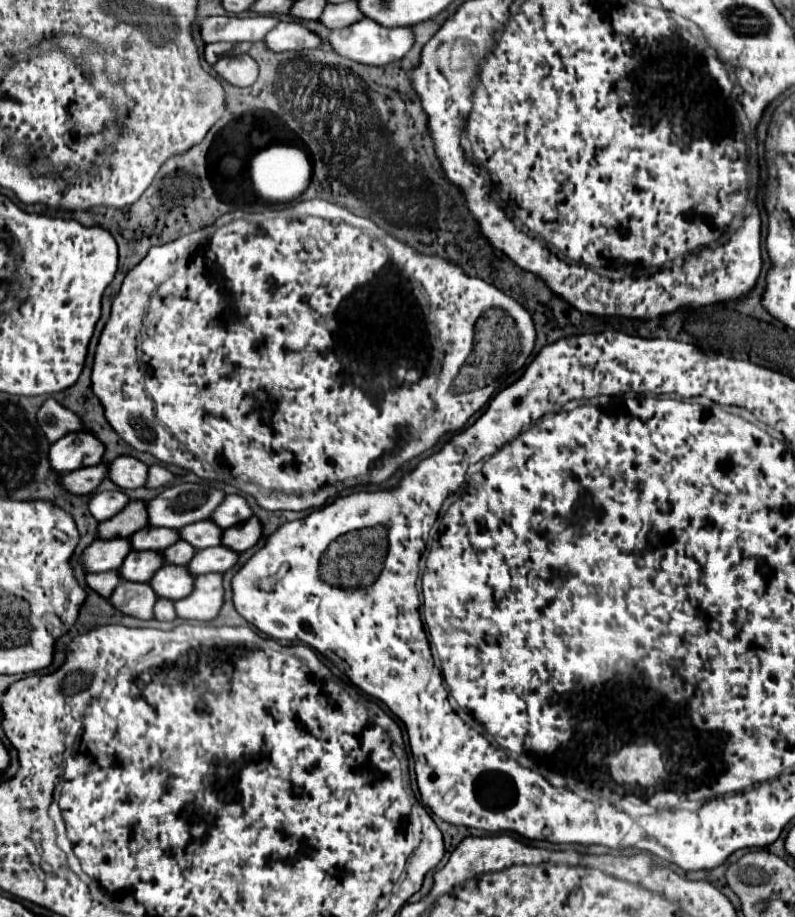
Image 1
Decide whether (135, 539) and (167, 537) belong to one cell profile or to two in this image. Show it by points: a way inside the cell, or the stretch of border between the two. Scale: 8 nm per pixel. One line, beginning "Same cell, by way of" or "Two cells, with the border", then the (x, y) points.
Same cell, by way of (151, 542)

